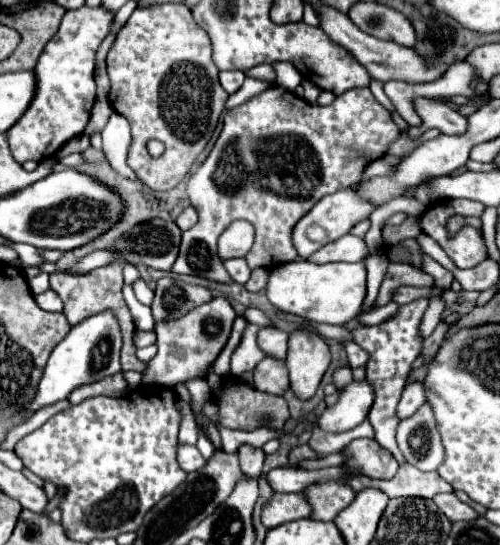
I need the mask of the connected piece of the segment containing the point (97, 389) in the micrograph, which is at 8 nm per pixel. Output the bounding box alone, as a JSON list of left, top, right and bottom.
[69,374,128,404]

